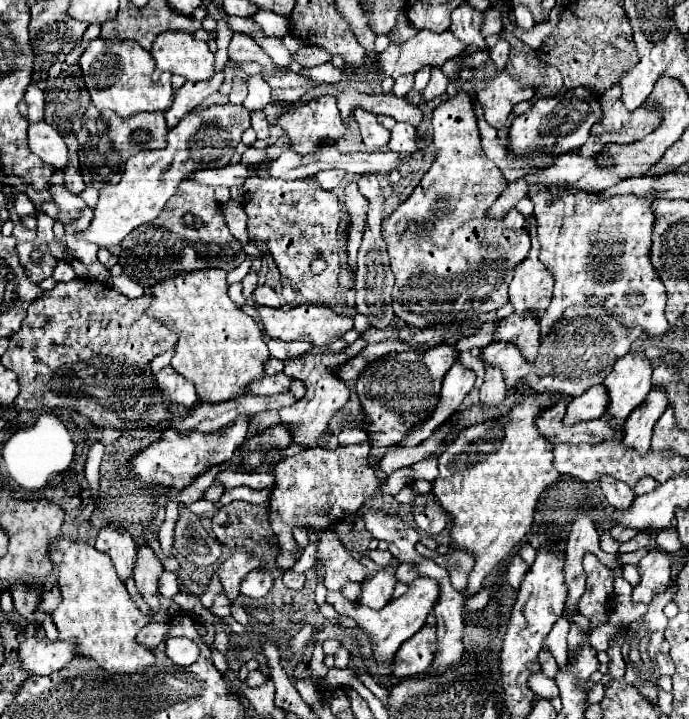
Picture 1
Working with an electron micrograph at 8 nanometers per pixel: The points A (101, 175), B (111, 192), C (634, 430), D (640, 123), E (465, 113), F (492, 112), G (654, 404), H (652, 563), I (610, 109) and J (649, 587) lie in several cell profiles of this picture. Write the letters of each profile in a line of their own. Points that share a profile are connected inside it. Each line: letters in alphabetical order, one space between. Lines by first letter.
A
B
C G
D I
E
F
H J

